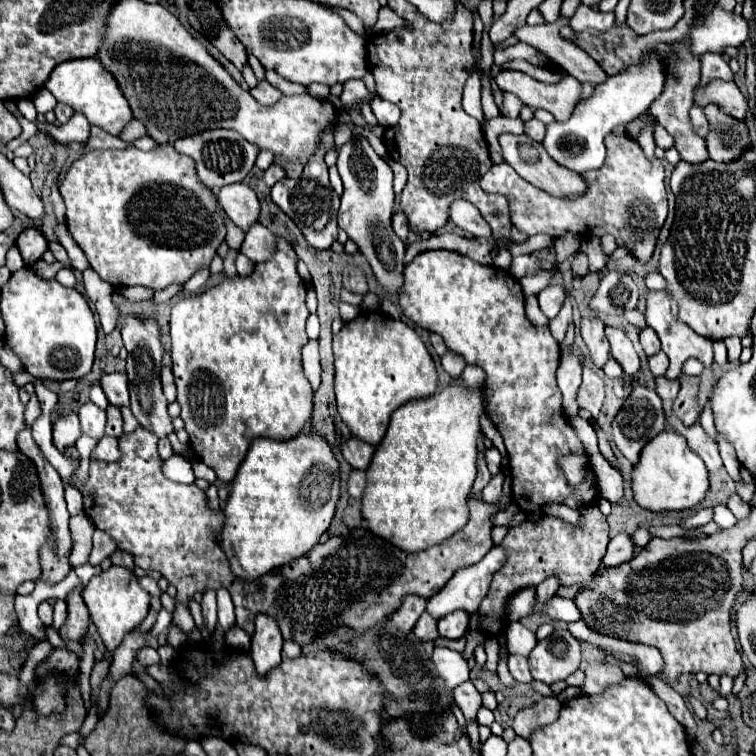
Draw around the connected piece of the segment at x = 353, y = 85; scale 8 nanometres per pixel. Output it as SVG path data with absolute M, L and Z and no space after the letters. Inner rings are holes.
M351 79L347 83L343 83L343 93L341 93L341 103L345 111L351 111L357 103L361 103L363 99L369 99L371 93L365 87L365 83L361 79Z

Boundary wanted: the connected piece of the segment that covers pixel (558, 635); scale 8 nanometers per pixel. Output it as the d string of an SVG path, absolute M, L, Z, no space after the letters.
M555 629L529 653L529 671L535 681L551 685L557 681L565 681L573 671L577 671L579 661L581 641L569 631Z

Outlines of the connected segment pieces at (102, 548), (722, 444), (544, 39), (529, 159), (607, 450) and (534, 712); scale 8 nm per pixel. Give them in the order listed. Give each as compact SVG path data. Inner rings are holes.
M95 529L92 540L93 548L89 555L91 565L99 565L103 559L108 558L111 553L117 550L114 540L107 533L103 533L101 529Z
M717 432L717 444L721 458L723 460L723 464L728 474L733 478L733 480L744 483L740 477L740 463L736 457L735 450L732 445L725 439L725 436L719 432Z
M560 16L554 23L545 23L539 27L523 25L513 35L519 41L543 51L545 55L551 55L551 59L555 59L555 63L559 63L561 69L565 69L581 83L603 83L609 75L599 67L599 63L595 63L595 59L591 59L585 51L579 51L579 47L575 47L571 41L565 41L559 35L559 30L569 26L569 23L569 18Z
M505 133L499 137L501 143L501 151L503 151L503 159L529 183L533 183L535 187L547 191L553 197L561 197L561 199L577 199L587 191L587 183L585 179L581 179L579 175L575 175L573 171L567 171L565 167L559 167L559 163L555 163L549 153L545 151L543 143L537 143L533 139L529 139L527 135L513 135L513 133Z
M594 424L593 427L596 431L596 435L598 438L599 450L602 453L602 455L607 459L607 461L611 463L613 459L615 459L615 456L607 440L606 434L597 424Z
M543 697L539 703L521 709L517 713L517 717L513 719L513 731L519 737L531 741L531 735L537 729L553 723L559 717L559 709L561 709L561 701L557 697Z

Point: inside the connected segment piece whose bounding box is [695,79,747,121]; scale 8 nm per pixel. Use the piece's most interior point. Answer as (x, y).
(727, 95)

